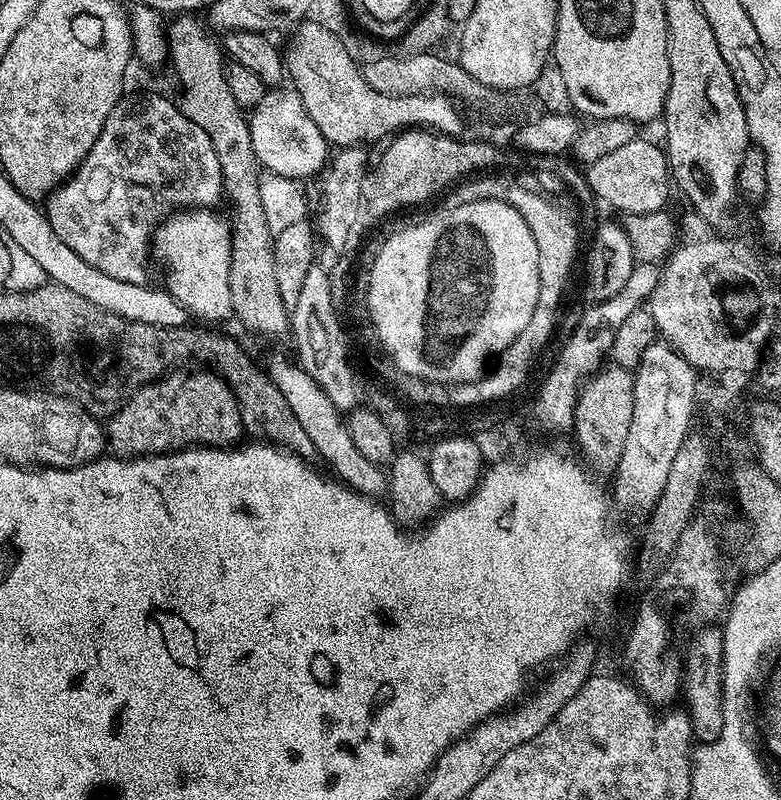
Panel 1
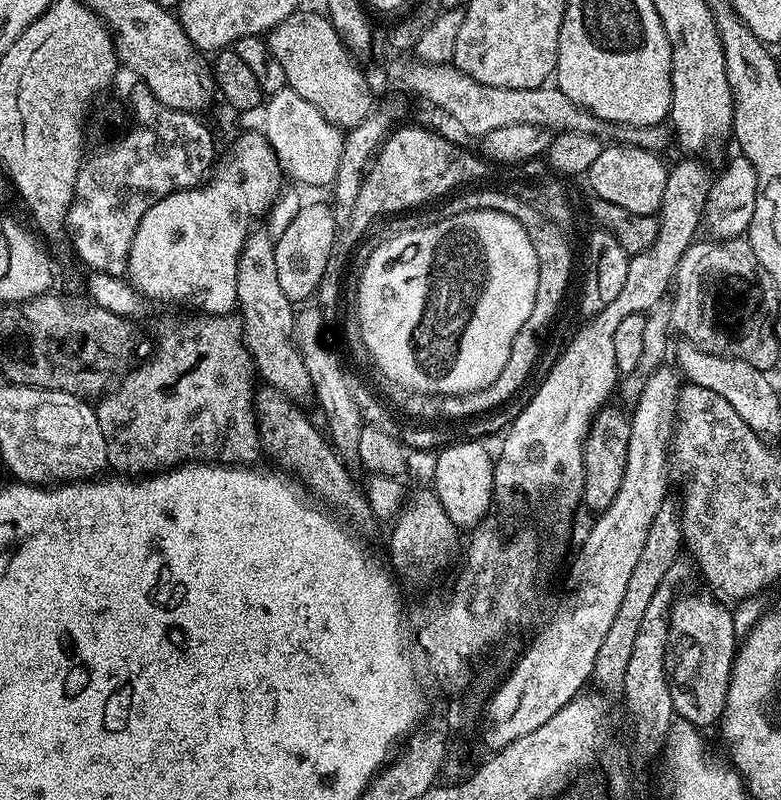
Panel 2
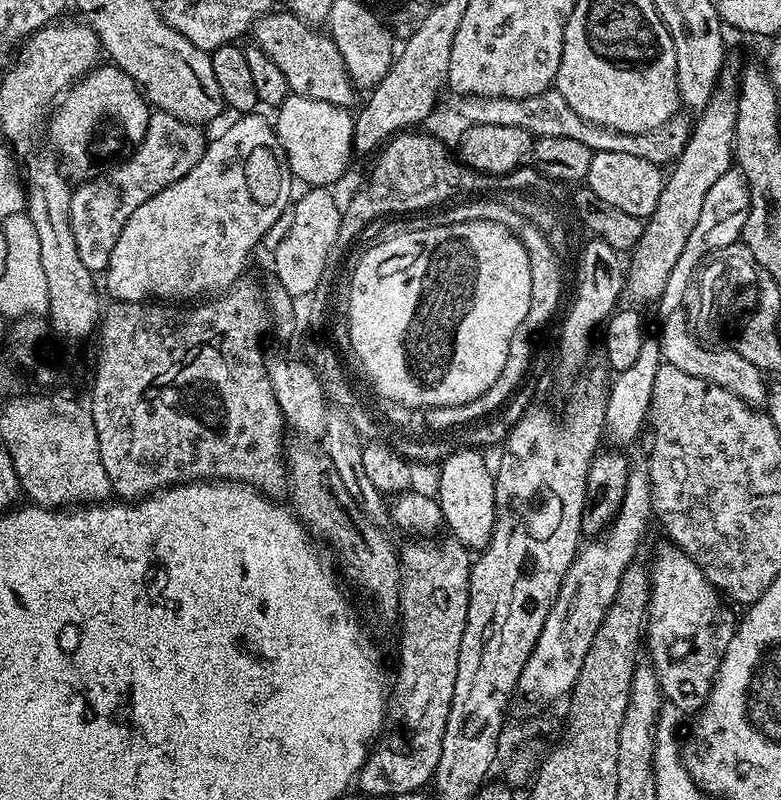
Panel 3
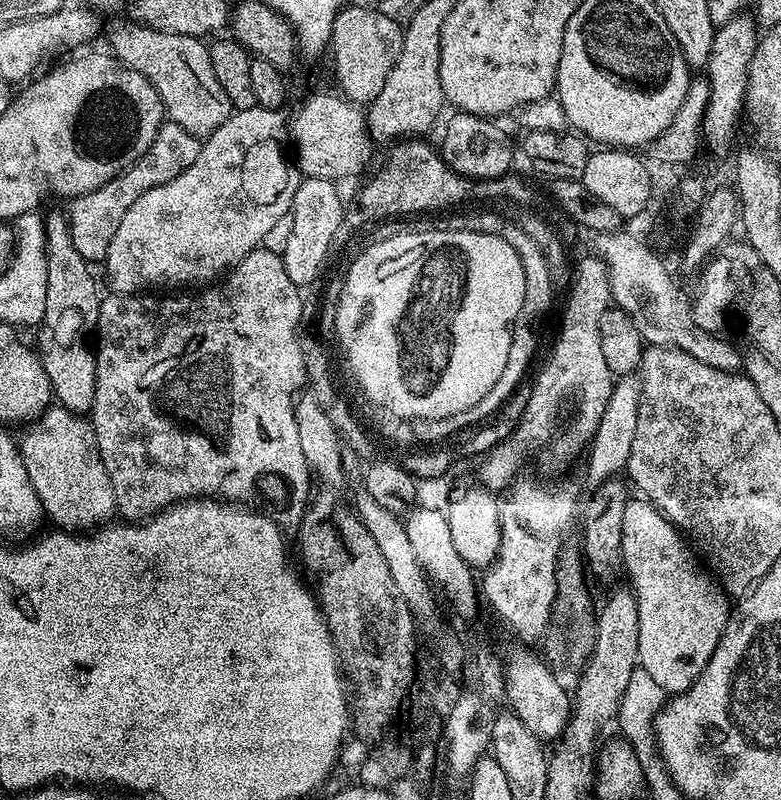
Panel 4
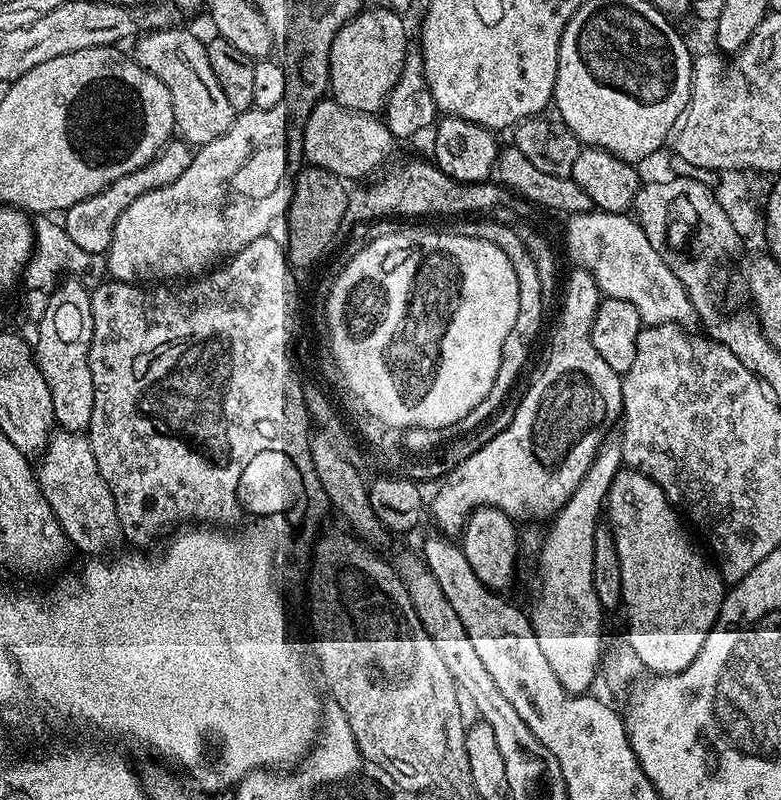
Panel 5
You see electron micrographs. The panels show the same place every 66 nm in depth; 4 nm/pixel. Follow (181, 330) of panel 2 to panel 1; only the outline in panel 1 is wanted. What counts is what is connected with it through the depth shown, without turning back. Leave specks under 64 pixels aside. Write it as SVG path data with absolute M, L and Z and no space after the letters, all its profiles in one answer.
M172 370L135 392L116 411L106 424L106 444L115 455L131 458L134 456L154 456L189 446L211 446L227 448L235 445L242 436L240 407L236 405L236 395L223 378L215 371L180 372Z

